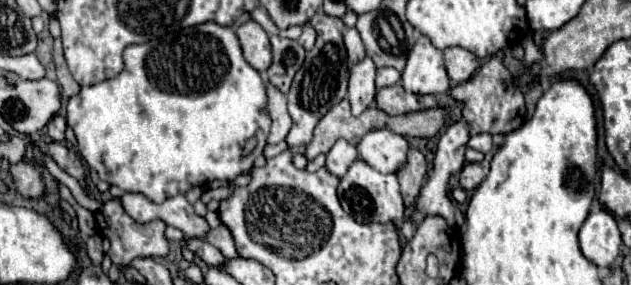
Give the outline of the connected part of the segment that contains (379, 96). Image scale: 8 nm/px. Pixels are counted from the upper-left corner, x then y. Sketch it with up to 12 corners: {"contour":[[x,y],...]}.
{"contour":[[402,83],[378,89],[376,103],[388,115],[436,105],[434,95],[406,93]]}

